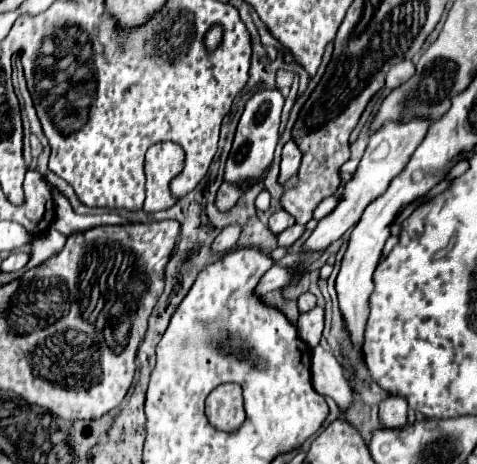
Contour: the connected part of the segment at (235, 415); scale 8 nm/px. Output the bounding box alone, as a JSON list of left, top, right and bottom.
[206,384,246,432]

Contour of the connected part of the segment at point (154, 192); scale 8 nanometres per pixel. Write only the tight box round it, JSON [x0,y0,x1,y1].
[144,142,184,214]

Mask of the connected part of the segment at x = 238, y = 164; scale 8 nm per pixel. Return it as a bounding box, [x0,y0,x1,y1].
[224,90,284,184]

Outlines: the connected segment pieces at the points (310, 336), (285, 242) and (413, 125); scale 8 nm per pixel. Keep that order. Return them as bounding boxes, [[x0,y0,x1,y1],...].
[[296,306,324,348],[276,224,304,246],[304,120,430,254]]

